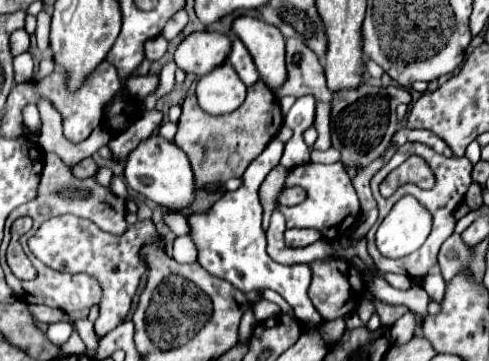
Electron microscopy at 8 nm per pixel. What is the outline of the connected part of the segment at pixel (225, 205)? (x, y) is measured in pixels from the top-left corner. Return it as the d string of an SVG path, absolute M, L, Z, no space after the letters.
M272 139L262 151L262 155L258 155L258 159L254 159L246 169L246 173L242 175L240 189L224 193L222 199L218 199L206 215L192 215L188 219L192 227L192 241L198 247L198 261L202 261L202 265L206 265L206 269L212 275L226 279L242 293L250 293L264 287L274 289L292 305L296 317L304 325L318 327L322 319L306 293L310 285L310 267L302 263L286 267L274 263L266 253L266 233L262 229L262 205L258 199L258 187L262 185L266 175L280 163L282 153L284 153L284 141Z

